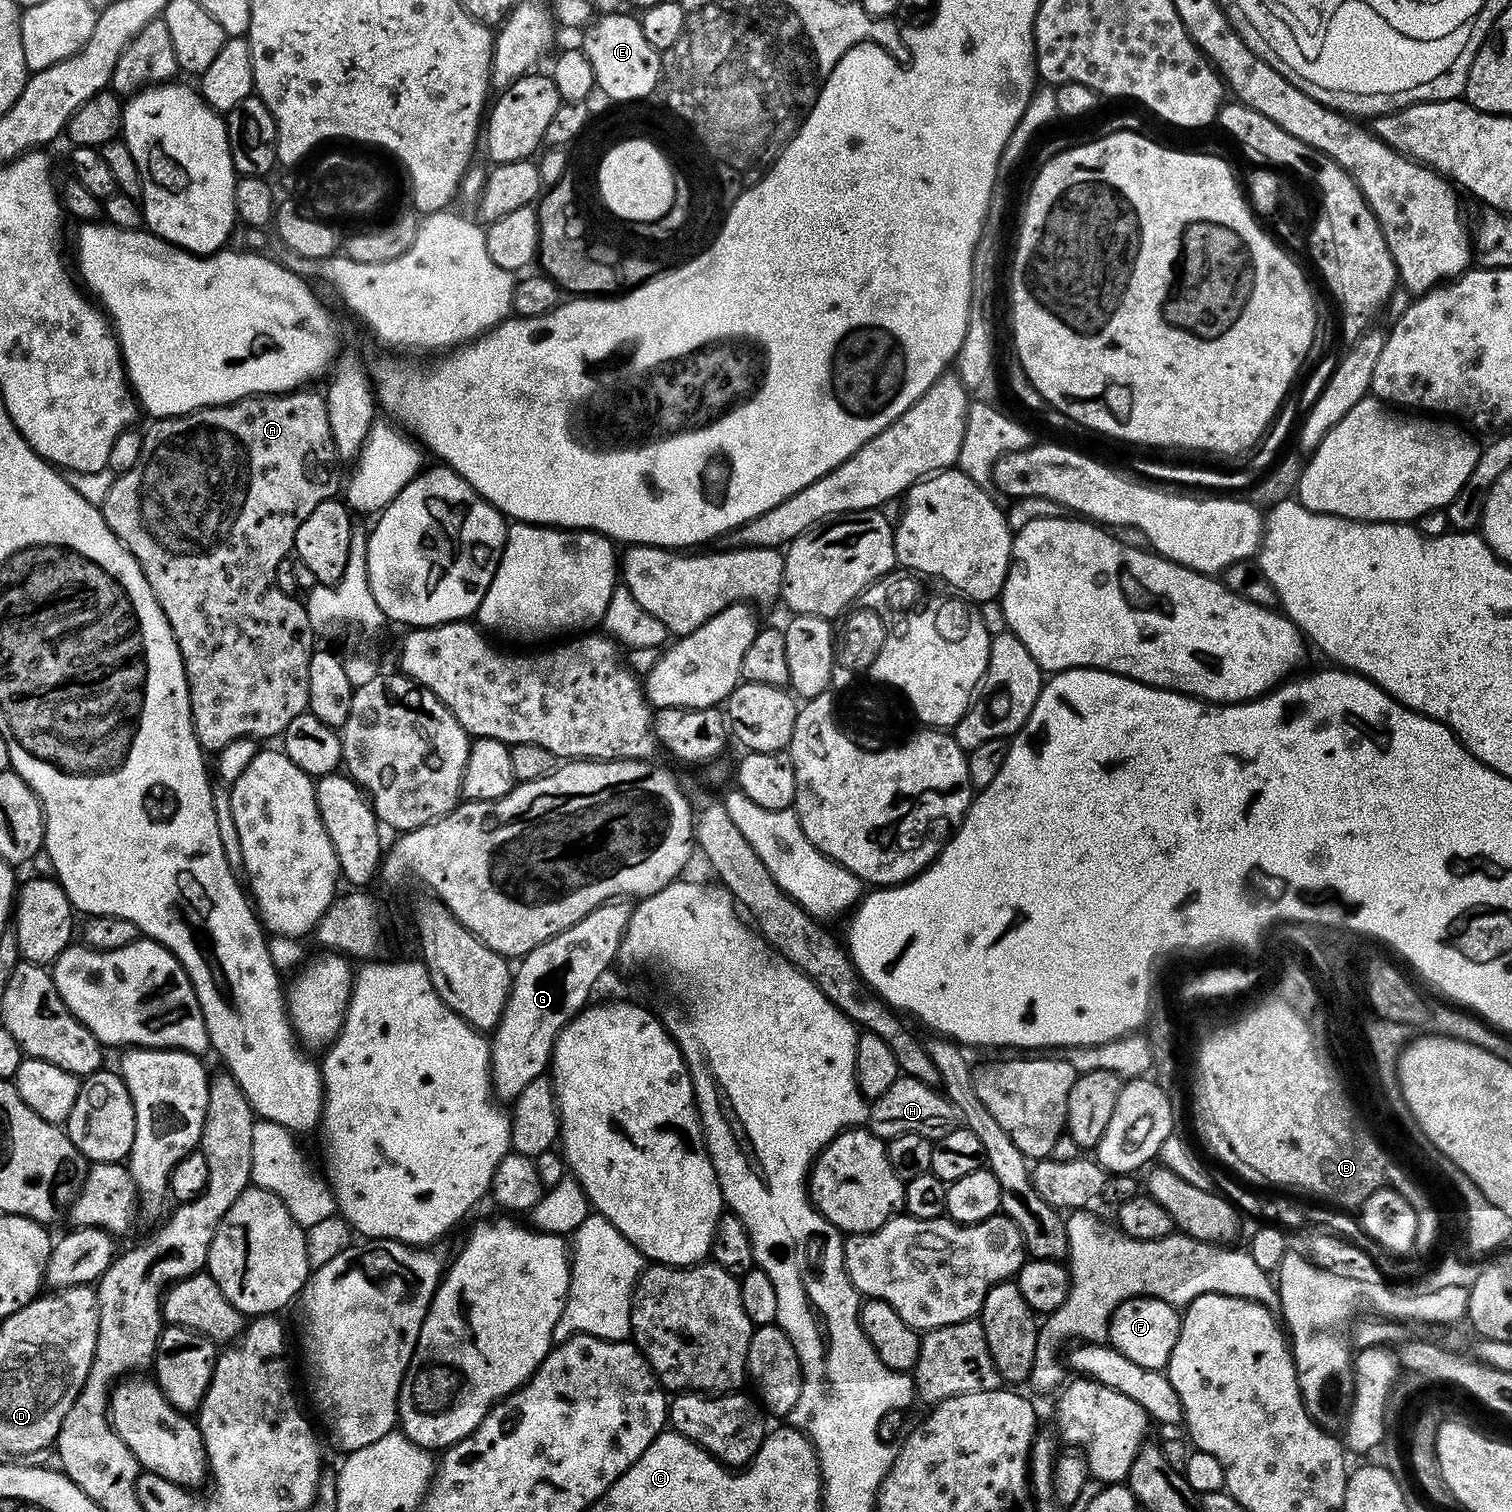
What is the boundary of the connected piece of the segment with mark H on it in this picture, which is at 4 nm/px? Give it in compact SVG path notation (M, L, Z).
M901 1074L878 1099L871 1101L868 1109L867 1129L887 1142L898 1134L922 1134L932 1141L950 1134L950 1130L961 1127L960 1111L948 1101L943 1091L933 1085L918 1082L918 1078L910 1078Z

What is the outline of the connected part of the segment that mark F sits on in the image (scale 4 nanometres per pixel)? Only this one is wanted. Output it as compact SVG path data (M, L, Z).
M1135 1296L1119 1304L1112 1312L1108 1320L1107 1343L1130 1358L1130 1362L1146 1366L1146 1370L1158 1372L1167 1369L1174 1342L1178 1342L1180 1317L1177 1305L1167 1304L1153 1296Z

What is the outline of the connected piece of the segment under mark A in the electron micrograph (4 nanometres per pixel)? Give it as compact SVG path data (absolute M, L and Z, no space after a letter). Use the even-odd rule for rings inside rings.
M316 390L247 396L244 400L235 400L233 404L215 404L213 408L198 408L195 412L187 412L185 416L157 419L144 432L142 454L138 462L134 462L130 470L117 475L114 486L110 486L110 494L106 494L106 502L102 505L106 526L110 526L110 530L138 561L142 574L146 574L146 582L150 582L150 590L154 590L154 598L158 598L158 606L162 606L162 614L166 614L170 622L170 630L182 654L184 673L188 679L192 725L201 748L208 754L217 754L235 739L279 737L286 730L286 726L290 726L293 718L298 718L298 714L308 711L310 658L314 651L314 635L305 605L295 595L283 593L278 588L276 571L278 564L288 558L295 549L298 526L306 522L310 510L314 510L318 502L333 499L342 488L342 464L336 455L334 438L330 434L326 402L319 391L312 391Z

